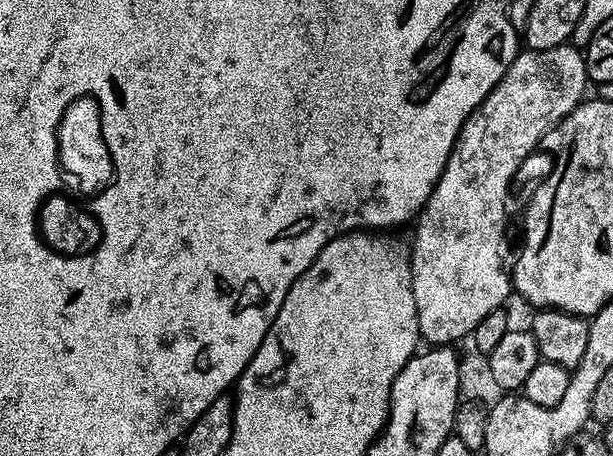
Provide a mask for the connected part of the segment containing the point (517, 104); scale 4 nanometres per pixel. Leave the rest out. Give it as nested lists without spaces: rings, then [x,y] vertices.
[[[560,45],[557,48],[545,49],[544,51],[530,51],[528,49],[520,50],[519,55],[513,61],[513,65],[509,65],[509,69],[505,73],[505,77],[501,77],[501,81],[497,81],[497,85],[489,93],[489,97],[485,97],[485,101],[481,101],[481,105],[474,113],[467,118],[465,125],[459,130],[459,136],[455,138],[455,144],[451,150],[449,161],[445,165],[445,169],[441,173],[441,177],[437,181],[437,185],[433,189],[433,193],[427,198],[427,204],[424,205],[422,211],[417,216],[415,227],[415,240],[409,243],[409,258],[411,261],[411,280],[413,281],[413,301],[417,301],[417,321],[419,322],[419,334],[424,340],[428,339],[431,345],[455,345],[458,339],[470,336],[477,329],[477,325],[481,325],[481,320],[489,317],[489,313],[500,310],[504,306],[503,302],[513,295],[513,279],[503,268],[503,234],[507,231],[507,194],[511,191],[511,182],[515,179],[515,174],[523,167],[523,162],[534,153],[542,144],[545,138],[560,121],[562,121],[571,110],[578,107],[584,102],[585,94],[583,90],[589,87],[587,77],[587,66],[583,60],[584,52],[575,45]]]

